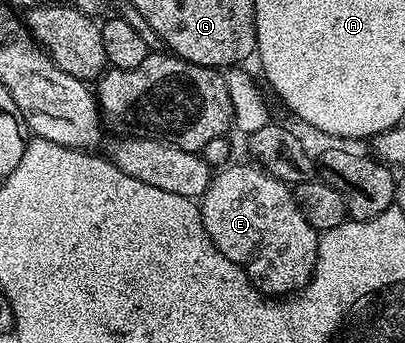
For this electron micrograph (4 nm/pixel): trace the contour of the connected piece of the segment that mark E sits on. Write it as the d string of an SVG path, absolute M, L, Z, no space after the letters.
M230 162L209 181L207 190L199 198L201 221L215 246L231 262L244 268L250 280L266 294L280 298L301 291L309 283L317 261L319 233L307 222L293 197L293 188L266 172L260 164Z

